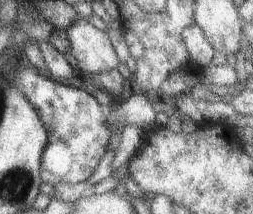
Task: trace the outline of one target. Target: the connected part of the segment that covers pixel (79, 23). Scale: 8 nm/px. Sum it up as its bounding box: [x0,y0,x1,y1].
[63,19,120,75]

